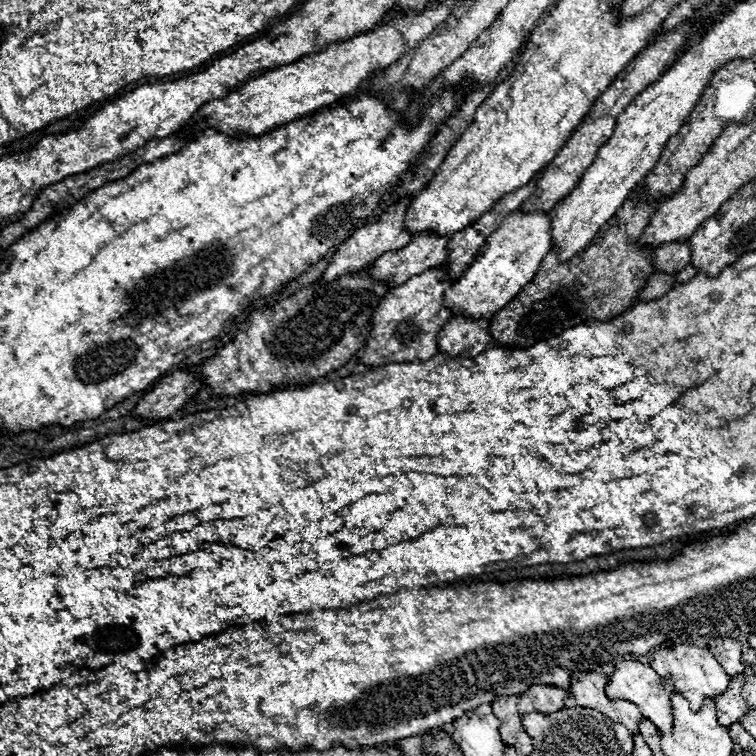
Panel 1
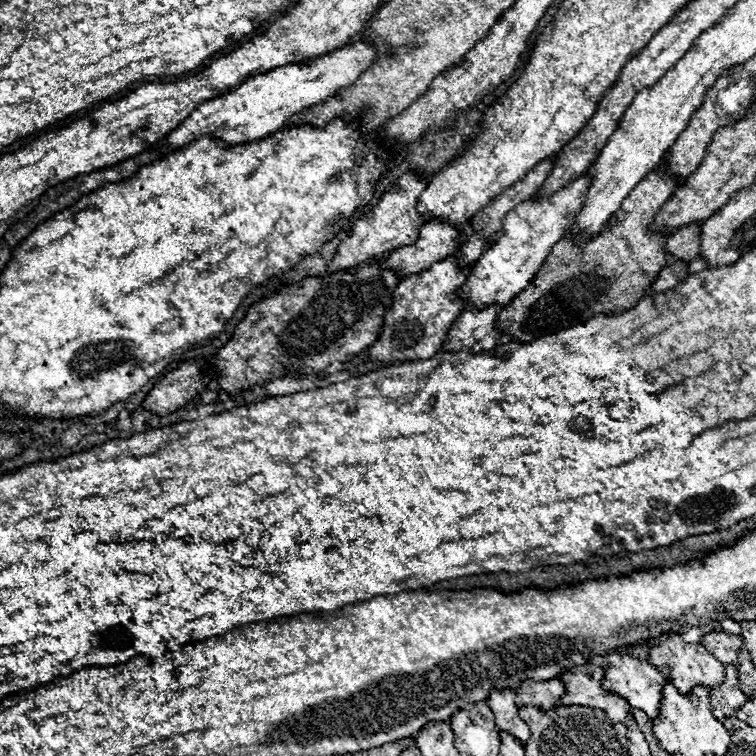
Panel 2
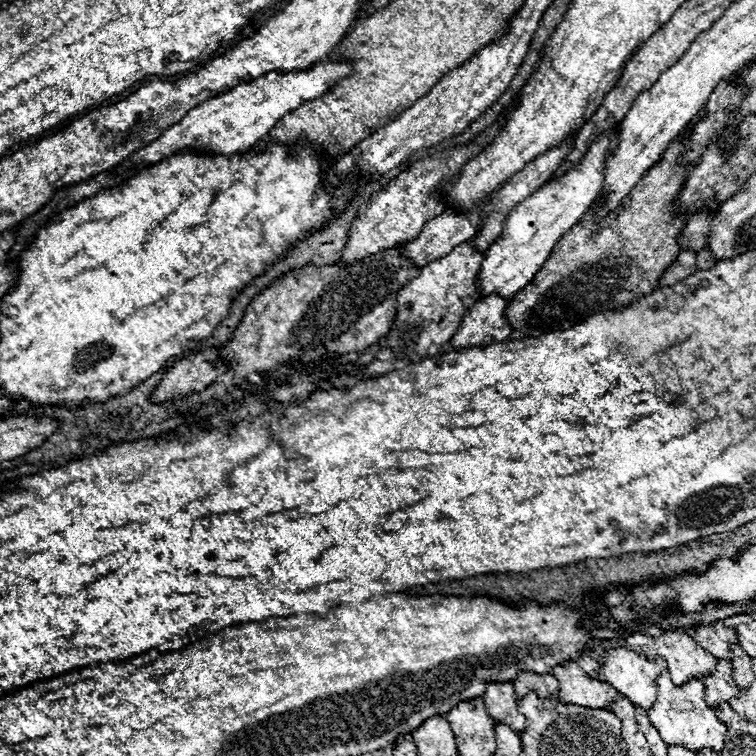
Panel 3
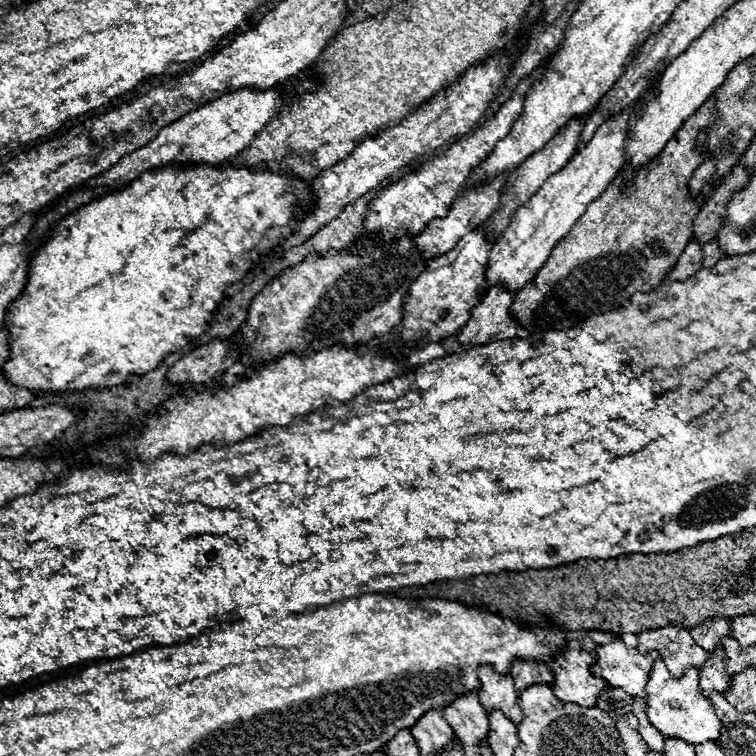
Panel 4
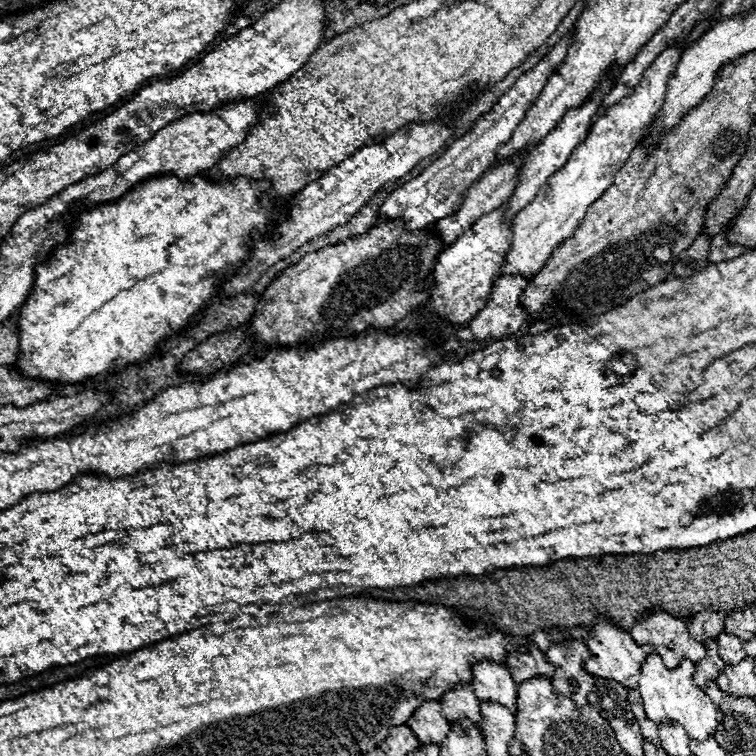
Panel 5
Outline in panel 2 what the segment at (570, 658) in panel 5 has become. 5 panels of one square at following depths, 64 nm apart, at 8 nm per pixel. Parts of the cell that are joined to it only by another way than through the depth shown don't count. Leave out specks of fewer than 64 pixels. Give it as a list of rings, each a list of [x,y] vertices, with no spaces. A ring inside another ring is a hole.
[[[596,666],[572,668],[564,672],[562,682],[566,686],[566,696],[562,696],[564,706],[590,706],[594,710],[604,710],[612,722],[628,724],[628,716],[632,714],[632,706],[602,688],[604,670]]]

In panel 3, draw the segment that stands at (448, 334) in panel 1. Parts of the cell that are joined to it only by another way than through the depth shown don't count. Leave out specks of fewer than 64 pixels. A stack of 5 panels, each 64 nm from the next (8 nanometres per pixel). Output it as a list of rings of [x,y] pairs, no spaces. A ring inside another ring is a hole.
[[[496,294],[488,296],[486,300],[478,300],[462,316],[462,322],[450,338],[450,344],[454,348],[482,348],[494,342],[504,342],[512,332],[502,316],[504,306],[506,300],[496,298]]]

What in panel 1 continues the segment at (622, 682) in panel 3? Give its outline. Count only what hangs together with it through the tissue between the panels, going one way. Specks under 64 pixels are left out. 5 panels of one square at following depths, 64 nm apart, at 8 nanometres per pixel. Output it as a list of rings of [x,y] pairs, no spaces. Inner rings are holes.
[[[628,660],[628,662],[620,662],[618,668],[614,670],[608,686],[606,686],[606,696],[610,696],[610,700],[626,700],[632,702],[640,708],[640,712],[662,732],[662,734],[670,734],[674,728],[674,714],[672,714],[672,692],[674,686],[670,682],[662,684],[662,680],[658,678],[658,674],[650,668],[644,666],[636,660]]]

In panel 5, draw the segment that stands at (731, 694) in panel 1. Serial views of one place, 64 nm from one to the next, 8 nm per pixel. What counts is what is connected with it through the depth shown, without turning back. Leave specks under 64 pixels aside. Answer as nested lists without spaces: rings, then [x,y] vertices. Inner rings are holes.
[[[708,642],[706,644],[706,650],[708,650],[708,658],[706,660],[700,660],[696,664],[696,684],[704,690],[708,686],[708,682],[716,682],[718,676],[720,676],[720,670],[724,670],[724,662],[718,654],[718,644],[716,642]]]

